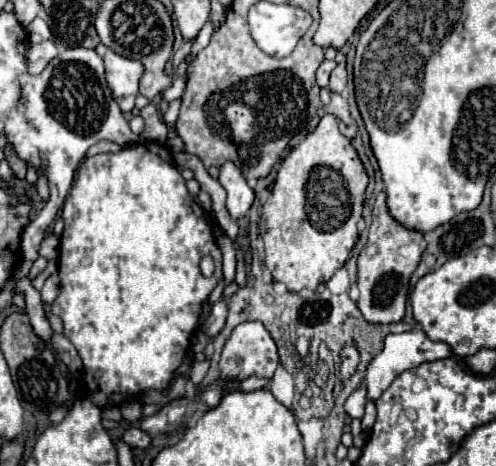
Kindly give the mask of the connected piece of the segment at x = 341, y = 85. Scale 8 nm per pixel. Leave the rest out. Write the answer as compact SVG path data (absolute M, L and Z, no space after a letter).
M340 62L332 74L330 74L330 90L332 92L342 92L346 86L346 80L348 80L348 74L346 74L346 62Z

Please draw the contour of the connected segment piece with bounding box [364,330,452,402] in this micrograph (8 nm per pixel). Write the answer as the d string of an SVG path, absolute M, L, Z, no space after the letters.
M410 330L410 332L402 332L402 334L388 334L384 340L384 350L374 356L374 360L368 364L366 368L366 390L368 390L368 400L378 400L382 396L382 392L392 384L392 380L402 374L404 370L416 368L422 362L434 362L434 360L442 360L448 358L452 354L450 346L444 342L432 342L430 338L426 338L426 334L422 330Z

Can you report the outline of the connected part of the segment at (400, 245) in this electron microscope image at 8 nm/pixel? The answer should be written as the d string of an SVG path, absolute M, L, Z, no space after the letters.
M380 192L374 202L368 242L358 256L358 308L368 322L390 324L402 320L406 312L410 276L416 270L424 248L424 234L396 222L386 208L386 194Z

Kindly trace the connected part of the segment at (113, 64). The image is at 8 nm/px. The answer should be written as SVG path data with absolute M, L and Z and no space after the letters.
M108 50L104 56L104 66L106 66L106 82L112 88L112 94L120 104L122 112L134 110L138 80L144 72L142 62L122 58L120 54L114 54L112 50Z

